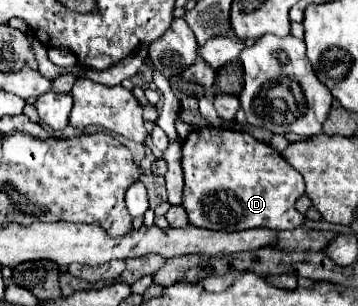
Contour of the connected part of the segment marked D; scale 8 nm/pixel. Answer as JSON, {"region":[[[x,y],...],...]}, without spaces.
{"region":[[[204,127],[194,129],[182,149],[184,195],[182,205],[194,227],[218,231],[244,229],[296,229],[304,215],[296,209],[296,199],[304,195],[304,177],[286,163],[270,145],[256,141],[250,133]]]}

